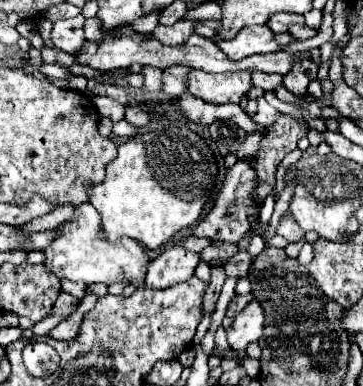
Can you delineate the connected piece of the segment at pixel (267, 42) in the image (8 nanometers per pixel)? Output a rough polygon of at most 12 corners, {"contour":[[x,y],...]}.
{"contour":[[265,25],[243,29],[239,37],[217,41],[231,59],[271,53],[279,45]]}

